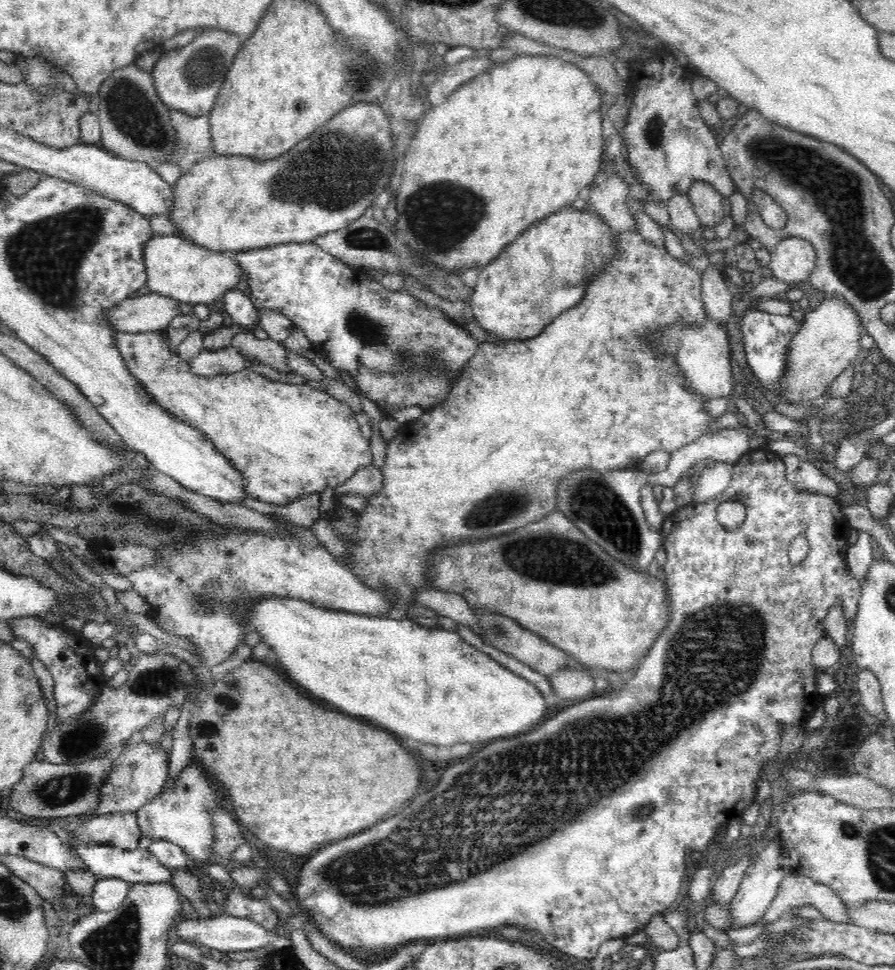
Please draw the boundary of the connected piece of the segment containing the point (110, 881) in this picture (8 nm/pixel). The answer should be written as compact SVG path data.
M99 878L93 888L92 902L96 911L116 910L128 896L131 885L120 878Z

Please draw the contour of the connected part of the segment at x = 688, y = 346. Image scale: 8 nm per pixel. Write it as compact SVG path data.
M706 316L706 322L702 324L702 328L693 328L691 322L683 322L678 320L670 324L664 334L654 336L658 338L658 350L660 352L670 352L679 370L686 375L686 383L688 387L692 387L692 391L700 393L706 400L714 400L714 398L726 398L732 393L732 368L730 365L730 341L728 340L728 332L726 324L716 324L715 320Z

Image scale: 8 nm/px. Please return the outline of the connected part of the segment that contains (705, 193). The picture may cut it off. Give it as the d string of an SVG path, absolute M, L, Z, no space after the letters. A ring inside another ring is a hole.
M708 181L692 183L688 196L694 205L694 211L696 211L702 227L715 229L716 225L722 222L725 217L722 210L723 196Z

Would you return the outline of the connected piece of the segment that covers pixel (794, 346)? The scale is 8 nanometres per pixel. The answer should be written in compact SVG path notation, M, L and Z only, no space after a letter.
M844 298L825 299L818 308L805 313L800 330L788 346L787 372L782 378L782 400L788 403L801 403L814 400L826 392L826 388L854 364L862 343L862 321L858 311L846 303Z

